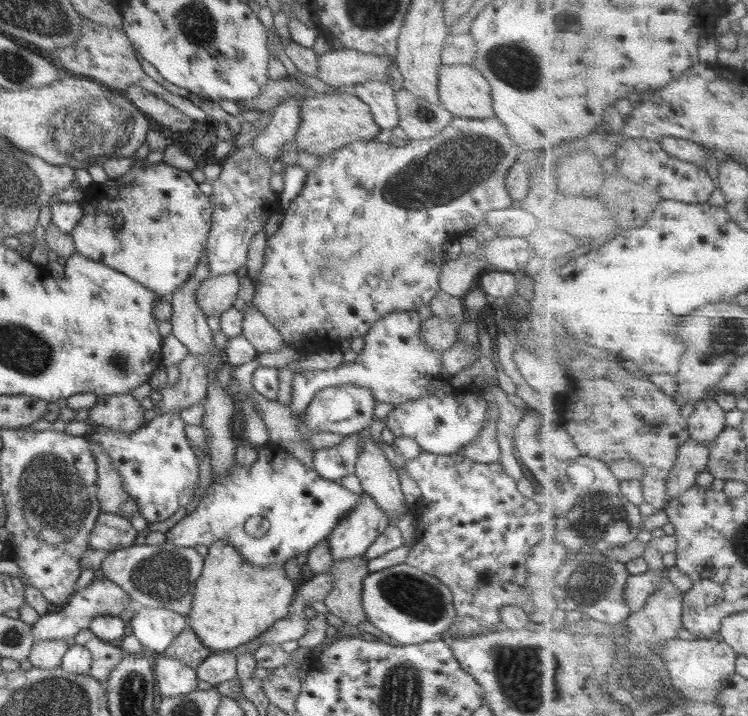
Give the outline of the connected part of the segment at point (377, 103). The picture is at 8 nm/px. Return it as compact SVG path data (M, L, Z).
M364 82L350 89L354 95L369 107L375 123L381 129L392 129L399 121L395 90L386 82Z

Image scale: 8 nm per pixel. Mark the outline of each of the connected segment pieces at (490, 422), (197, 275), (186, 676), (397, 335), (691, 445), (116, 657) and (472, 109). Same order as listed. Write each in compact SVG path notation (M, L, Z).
M490 401L488 407L489 417L486 420L486 426L481 428L480 436L476 438L475 443L468 444L464 450L459 452L460 455L482 464L498 463L502 456L496 432L496 422L500 418L500 409L497 404Z
M204 255L189 281L167 298L173 308L170 318L172 334L188 349L189 354L209 354L217 350L214 332L206 323L206 314L195 301L198 285L208 277L208 257Z
M156 655L154 658L155 688L162 697L186 694L197 689L199 680L191 666L184 664L184 661L164 655Z
M390 311L377 320L363 336L364 348L353 363L344 363L326 371L298 371L292 378L292 414L298 419L304 415L320 390L342 385L364 388L372 392L376 401L392 404L394 407L422 397L444 394L437 394L436 389L442 385L451 385L453 376L440 366L441 352L422 340L421 321L417 311Z
M692 439L681 447L679 461L669 478L669 504L674 498L680 498L697 485L700 474L709 470L710 461L710 444L698 443Z
M86 628L74 637L75 644L80 644L92 653L92 664L89 674L106 686L109 674L122 662L126 652L119 643L107 643L100 640L93 632Z
M440 65L438 94L443 107L455 117L495 117L489 80L476 67Z

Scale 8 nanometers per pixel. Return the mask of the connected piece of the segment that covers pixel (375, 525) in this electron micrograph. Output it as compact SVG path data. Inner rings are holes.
M362 495L358 506L327 536L329 547L336 559L362 556L366 549L389 526L386 514L368 495Z

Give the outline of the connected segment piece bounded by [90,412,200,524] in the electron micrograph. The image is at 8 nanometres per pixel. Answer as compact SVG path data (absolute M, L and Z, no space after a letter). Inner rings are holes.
M178 412L158 415L134 434L95 427L90 439L110 457L112 466L121 476L122 488L148 524L167 520L193 500L200 482L199 461L192 452L184 432L185 423Z

